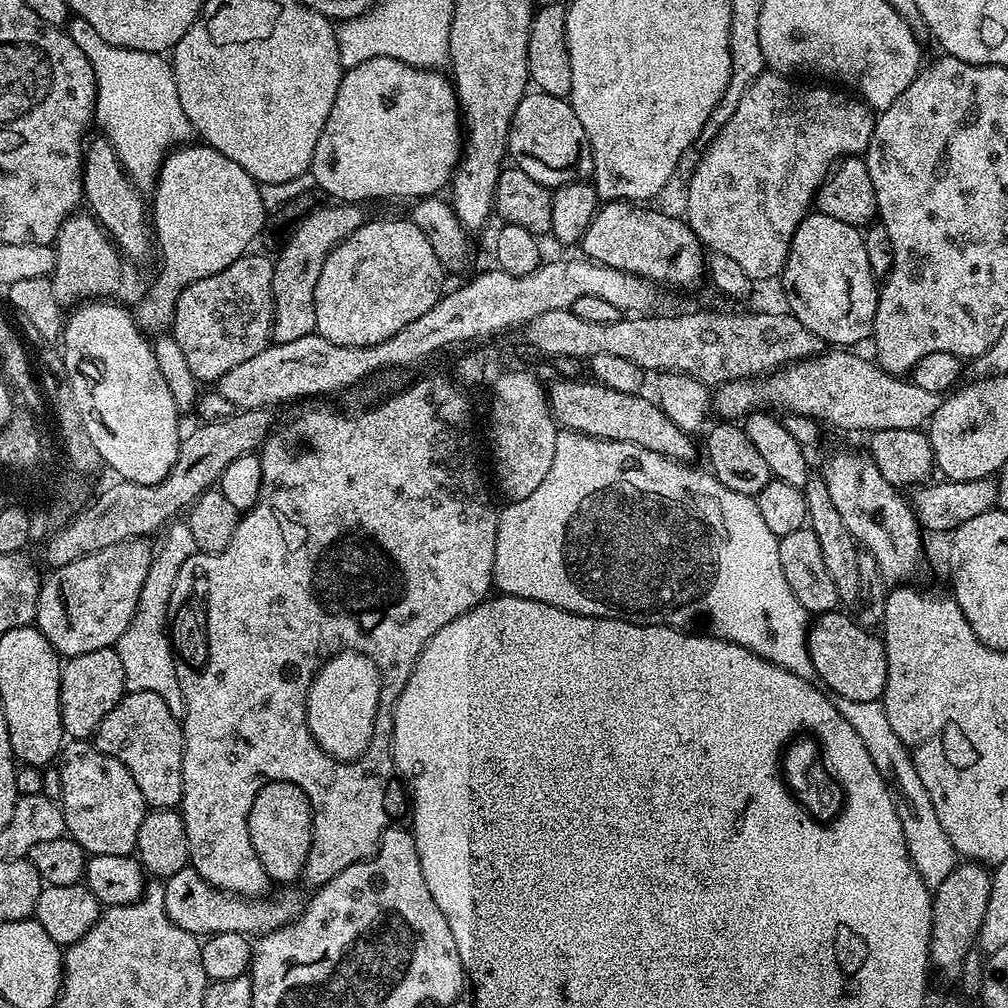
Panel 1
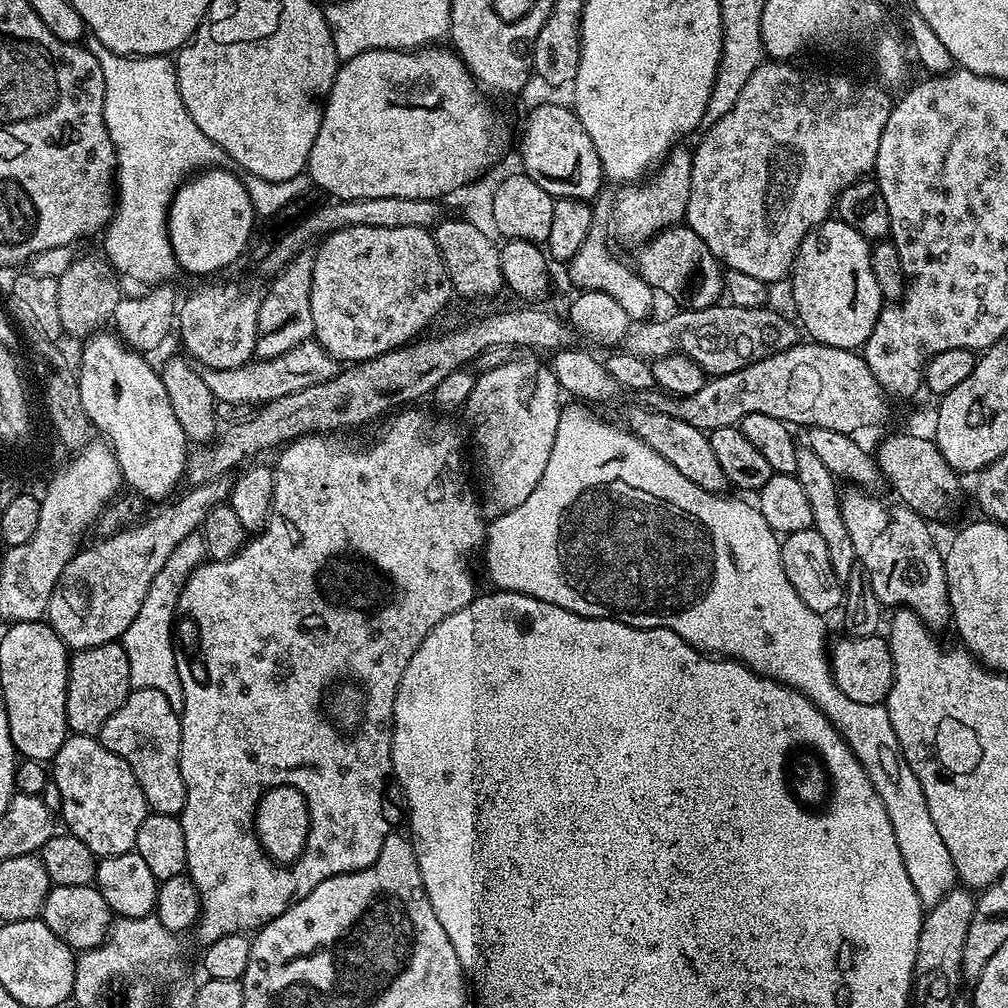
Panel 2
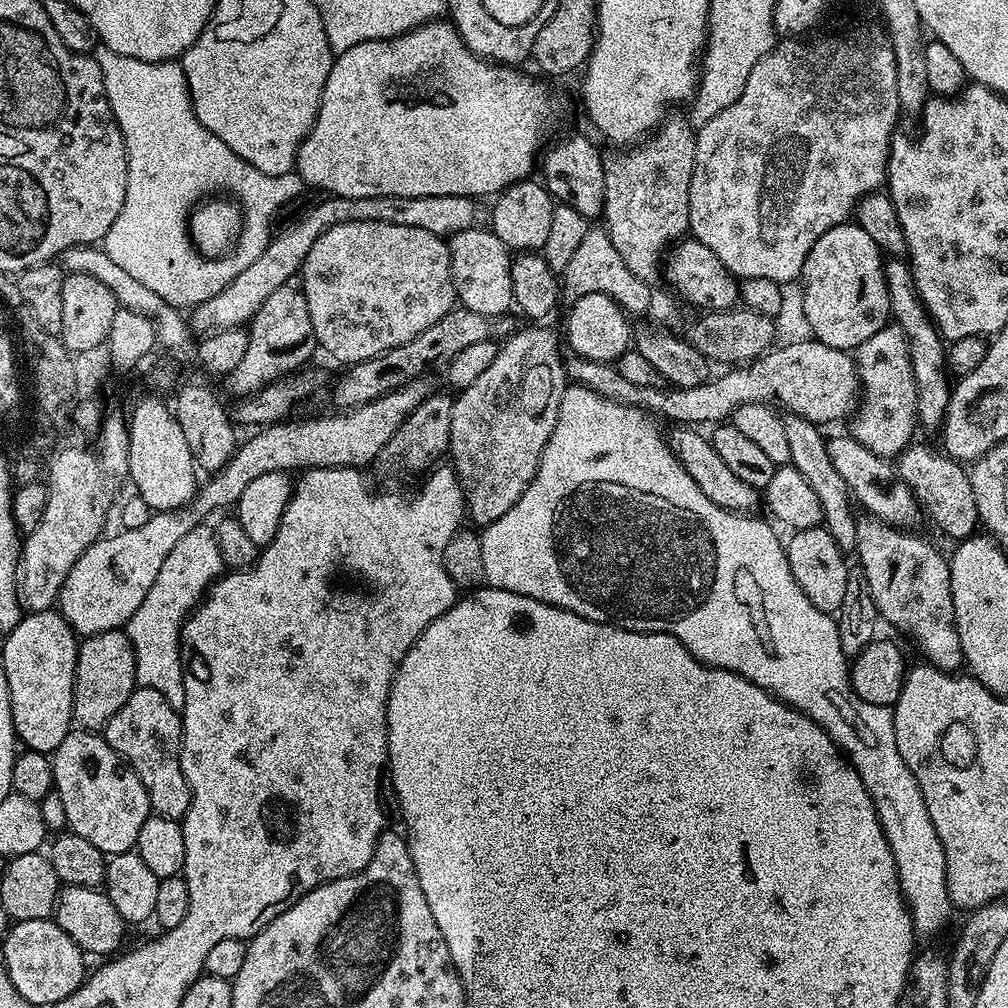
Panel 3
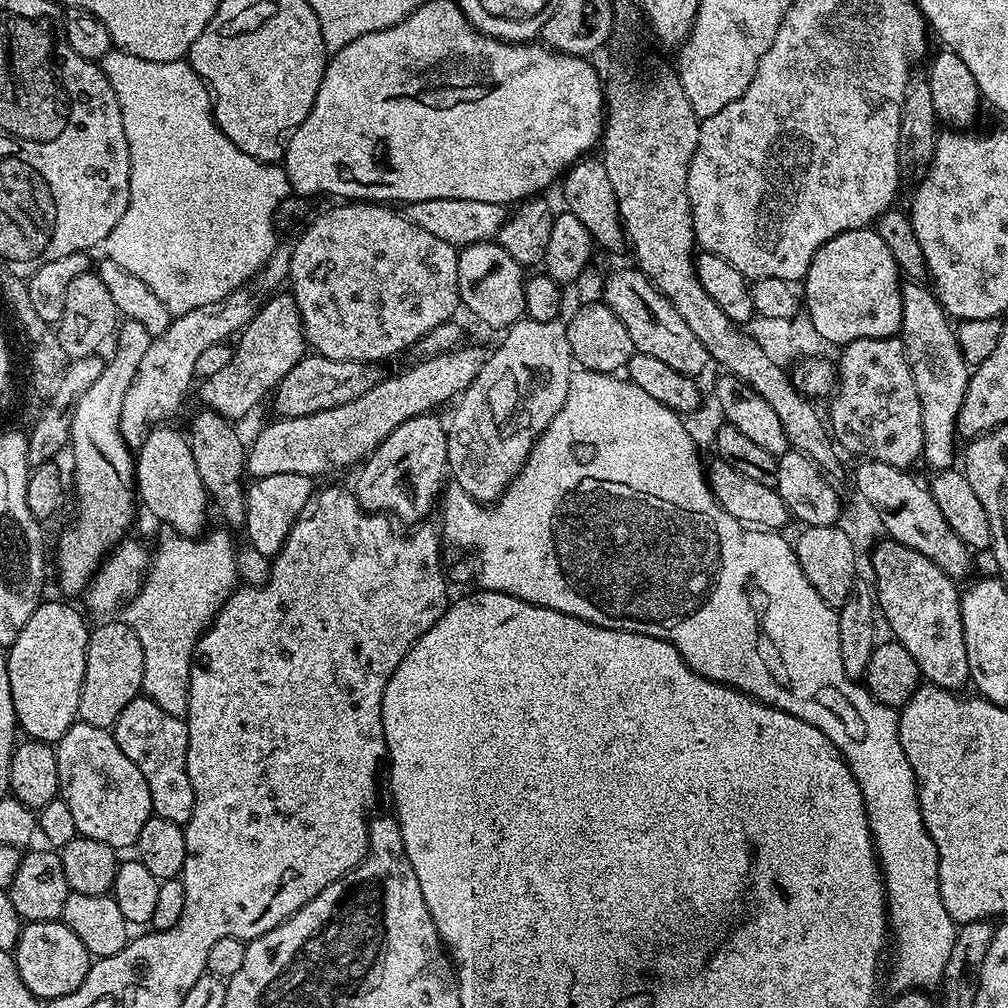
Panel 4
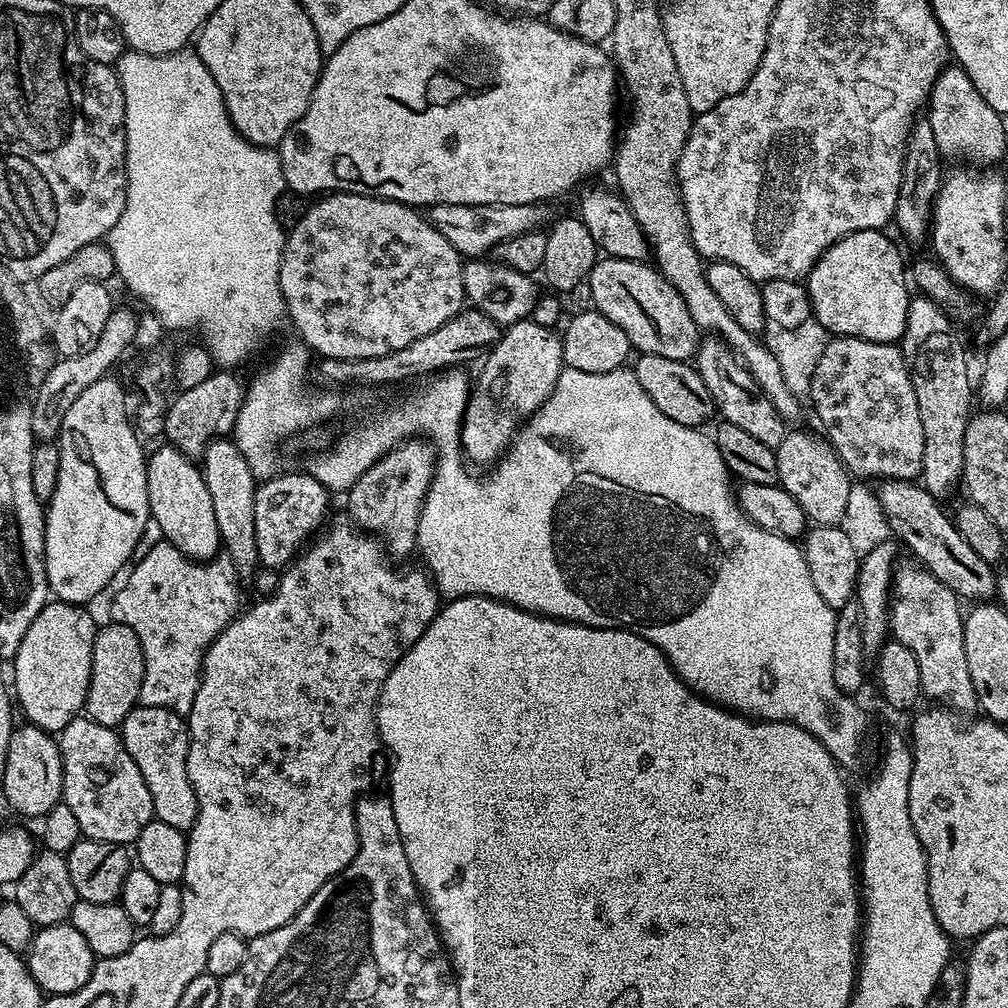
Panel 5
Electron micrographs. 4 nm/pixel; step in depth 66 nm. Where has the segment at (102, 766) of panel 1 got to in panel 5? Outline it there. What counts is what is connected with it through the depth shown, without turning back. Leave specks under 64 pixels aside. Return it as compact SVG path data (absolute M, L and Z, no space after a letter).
M81 714L59 732L58 743L64 771L62 803L70 806L70 811L78 817L81 833L90 840L101 840L121 846L128 846L137 841L142 828L154 819L150 790L146 790L142 770L138 770L138 766L134 766L134 758L126 754L124 741L120 739L119 731L106 726L98 726L98 722Z

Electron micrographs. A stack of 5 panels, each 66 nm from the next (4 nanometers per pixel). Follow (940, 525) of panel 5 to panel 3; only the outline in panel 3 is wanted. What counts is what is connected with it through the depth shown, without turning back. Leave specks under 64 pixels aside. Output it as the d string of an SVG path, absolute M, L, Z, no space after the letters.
M850 434L831 437L827 449L838 474L845 479L849 493L859 505L861 503L869 511L867 512L869 515L903 528L912 526L912 523L921 517L922 510L916 501L916 496L905 483L901 482L899 473L885 457L867 450Z

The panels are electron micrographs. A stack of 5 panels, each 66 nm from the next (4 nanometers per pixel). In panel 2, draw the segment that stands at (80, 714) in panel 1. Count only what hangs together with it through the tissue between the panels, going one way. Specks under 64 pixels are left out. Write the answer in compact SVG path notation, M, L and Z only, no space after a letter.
M123 643L103 644L93 648L82 648L71 653L68 661L68 685L66 686L66 722L69 733L77 736L99 737L106 718L126 702L128 693L133 691L130 682L130 662L126 662L126 650Z

